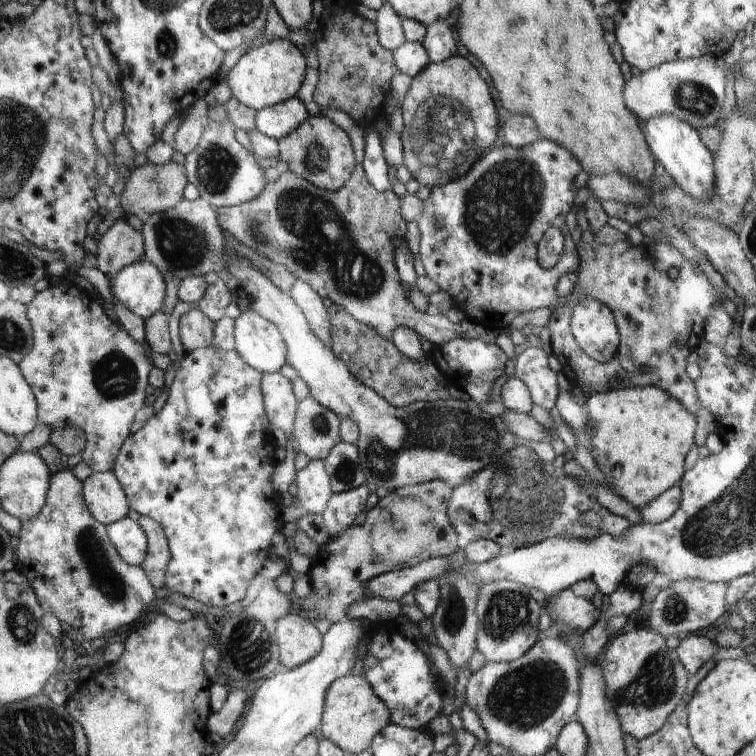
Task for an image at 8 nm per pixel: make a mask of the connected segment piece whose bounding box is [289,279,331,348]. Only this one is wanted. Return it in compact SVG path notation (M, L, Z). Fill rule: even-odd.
M296 280L289 295L302 310L315 336L331 348L330 322L323 298L320 297L306 282Z

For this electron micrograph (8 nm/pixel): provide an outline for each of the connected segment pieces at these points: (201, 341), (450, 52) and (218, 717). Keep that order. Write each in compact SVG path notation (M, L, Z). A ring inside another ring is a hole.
M195 308L186 312L180 318L180 341L184 346L185 352L194 351L201 347L211 347L215 334L212 334L212 320Z
M437 21L426 26L423 48L430 54L431 63L440 63L457 53L452 26L446 21Z
M242 690L230 692L226 703L218 712L210 711L210 716L208 716L210 735L215 739L228 738L234 724L238 722L238 718L241 718L242 710L246 710L244 704L246 704L246 694Z

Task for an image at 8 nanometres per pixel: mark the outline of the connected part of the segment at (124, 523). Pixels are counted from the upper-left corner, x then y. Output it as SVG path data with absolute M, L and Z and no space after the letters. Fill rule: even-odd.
M128 516L108 526L108 537L128 565L141 566L147 557L147 534Z

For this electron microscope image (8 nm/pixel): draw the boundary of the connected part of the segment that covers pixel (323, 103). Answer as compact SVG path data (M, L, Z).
M356 16L334 18L326 22L324 36L315 40L314 46L318 53L318 84L312 92L314 101L320 110L337 108L346 113L357 123L366 118L366 106L382 106L384 94L390 90L392 78L398 74L395 56L384 49L376 38L376 28L370 20Z

